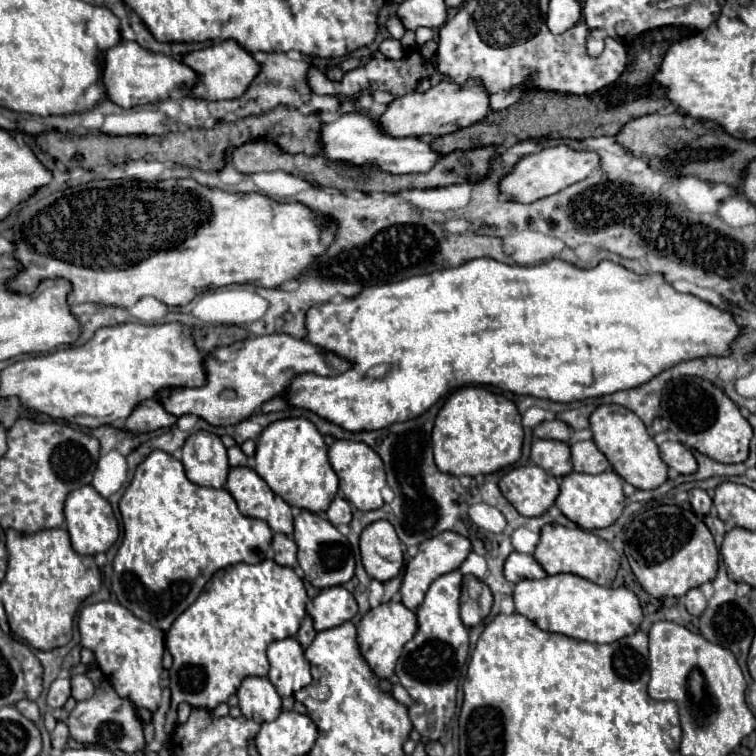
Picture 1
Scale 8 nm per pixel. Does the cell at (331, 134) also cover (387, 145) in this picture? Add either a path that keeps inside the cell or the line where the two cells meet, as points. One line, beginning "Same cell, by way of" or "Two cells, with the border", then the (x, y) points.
Same cell, by way of (359, 140)

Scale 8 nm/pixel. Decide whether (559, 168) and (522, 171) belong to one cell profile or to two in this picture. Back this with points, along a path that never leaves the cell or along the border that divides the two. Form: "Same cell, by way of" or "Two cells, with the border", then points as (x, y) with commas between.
Same cell, by way of (532, 176)

